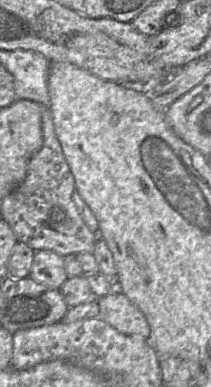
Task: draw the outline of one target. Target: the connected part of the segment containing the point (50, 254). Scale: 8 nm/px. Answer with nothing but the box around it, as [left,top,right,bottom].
[29,250,68,290]

